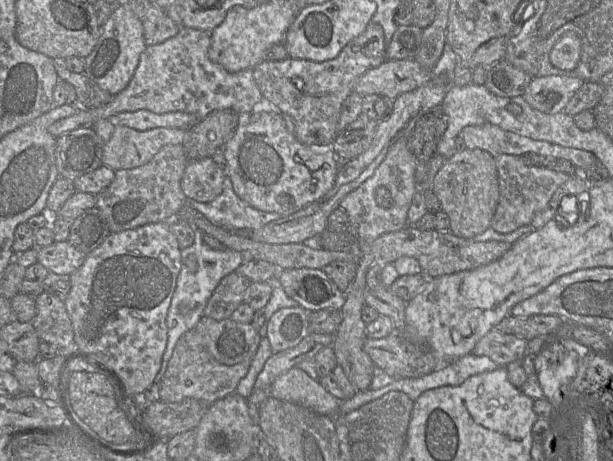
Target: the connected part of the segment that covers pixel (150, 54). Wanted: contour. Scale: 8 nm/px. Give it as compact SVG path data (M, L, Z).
M181 27L174 37L146 47L128 86L116 94L111 102L95 108L84 107L77 114L51 124L48 132L58 138L69 131L91 127L98 120L108 119L121 112L138 110L148 110L156 114L180 111L203 119L217 110L230 109L241 116L247 116L261 107L264 97L256 84L254 70L249 68L234 73L227 71L211 60L210 47L210 32Z

